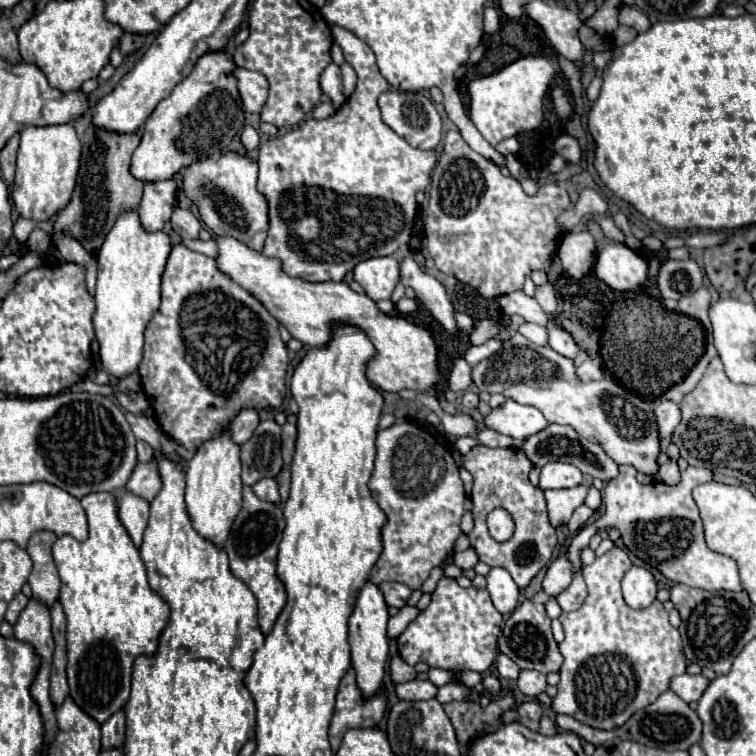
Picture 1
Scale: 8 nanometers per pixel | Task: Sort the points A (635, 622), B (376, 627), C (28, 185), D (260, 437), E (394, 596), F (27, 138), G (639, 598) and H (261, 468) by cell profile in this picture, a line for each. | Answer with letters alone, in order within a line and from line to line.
A
B
C F
D H
E
G

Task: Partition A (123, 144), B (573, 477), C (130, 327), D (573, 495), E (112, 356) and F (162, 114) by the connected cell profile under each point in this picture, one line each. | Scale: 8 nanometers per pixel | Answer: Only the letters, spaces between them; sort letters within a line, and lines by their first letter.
A
B
C E
D
F

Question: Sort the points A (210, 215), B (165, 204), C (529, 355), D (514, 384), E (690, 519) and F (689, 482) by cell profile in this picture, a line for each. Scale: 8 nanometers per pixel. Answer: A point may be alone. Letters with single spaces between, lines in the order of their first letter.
A
B
C D
E F

